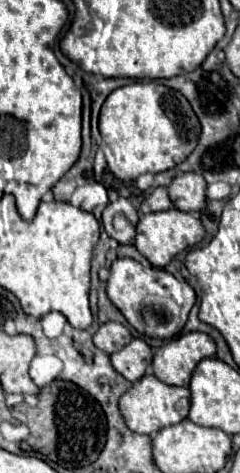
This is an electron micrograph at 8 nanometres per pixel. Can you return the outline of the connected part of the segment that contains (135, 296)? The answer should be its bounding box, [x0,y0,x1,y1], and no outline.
[107,257,195,339]

